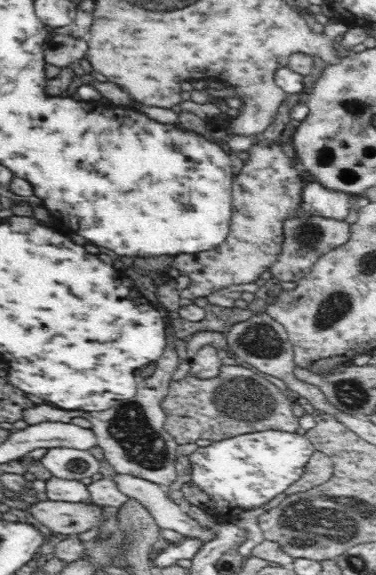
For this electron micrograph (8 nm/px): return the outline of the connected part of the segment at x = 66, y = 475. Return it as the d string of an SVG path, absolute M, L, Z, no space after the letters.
M56 447L48 449L42 465L59 479L76 480L91 478L99 473L100 463L89 450Z

